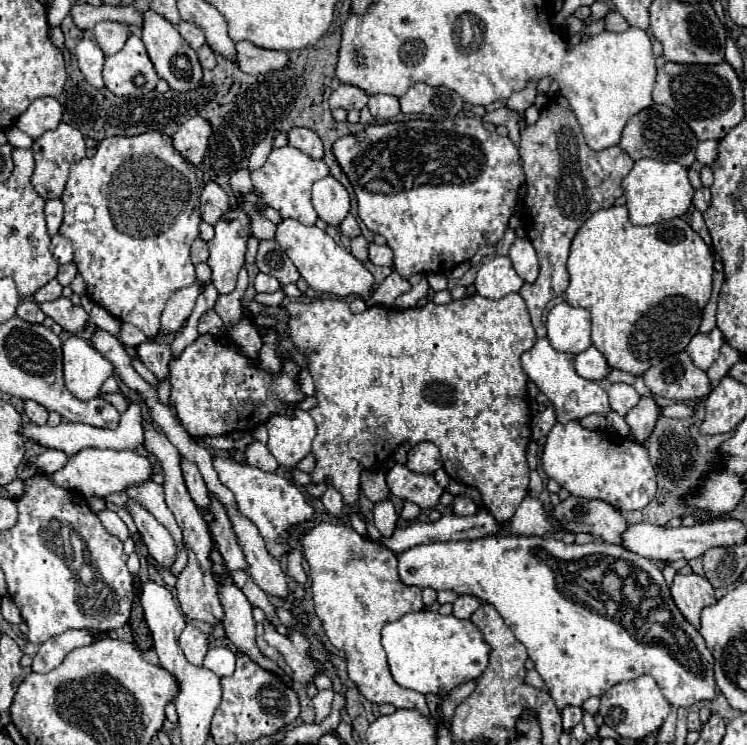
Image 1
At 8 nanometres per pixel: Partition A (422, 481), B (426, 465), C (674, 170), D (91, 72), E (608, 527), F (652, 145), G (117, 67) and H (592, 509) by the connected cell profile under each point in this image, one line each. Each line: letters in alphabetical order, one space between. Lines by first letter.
A
B
C
D
E H
F
G

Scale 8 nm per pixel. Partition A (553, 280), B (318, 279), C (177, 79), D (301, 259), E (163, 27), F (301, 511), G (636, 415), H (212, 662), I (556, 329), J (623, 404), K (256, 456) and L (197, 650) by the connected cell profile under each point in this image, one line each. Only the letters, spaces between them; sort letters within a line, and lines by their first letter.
A
B D
C E
F
G
H
I
J
K
L

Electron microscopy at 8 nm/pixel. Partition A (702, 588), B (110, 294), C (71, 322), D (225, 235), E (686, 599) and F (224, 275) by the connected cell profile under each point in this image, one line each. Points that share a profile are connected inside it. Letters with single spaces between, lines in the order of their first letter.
A E
B
C
D F

